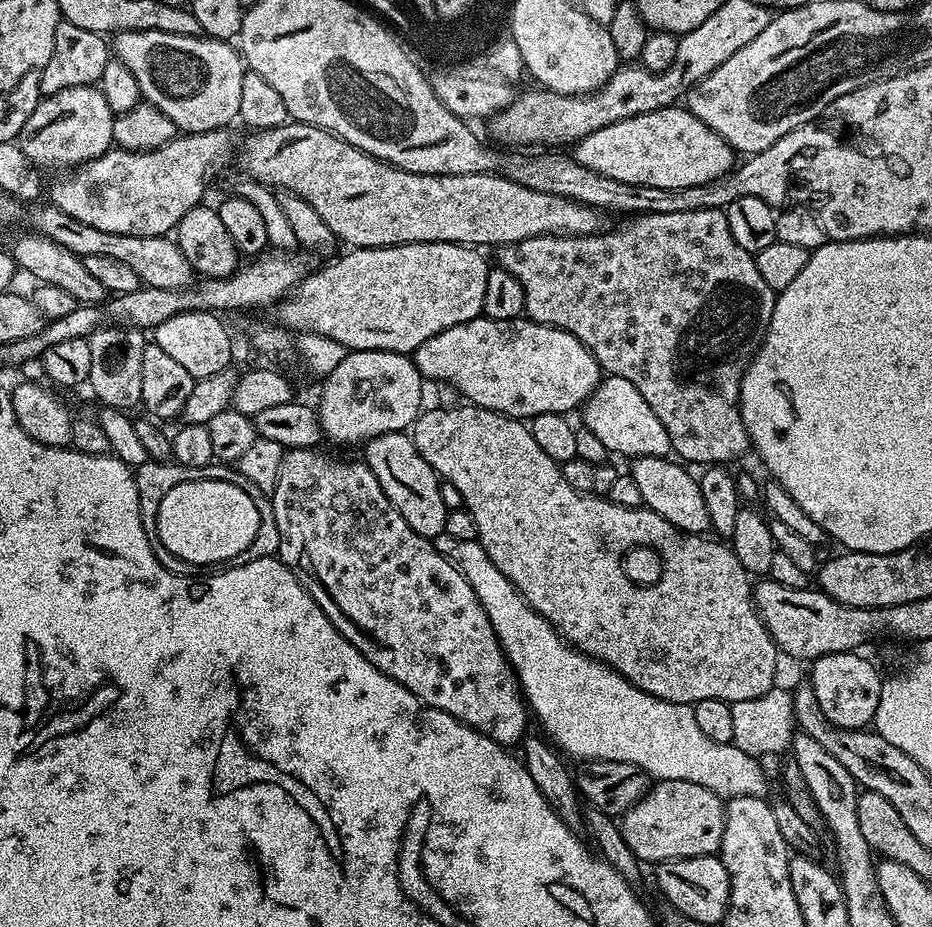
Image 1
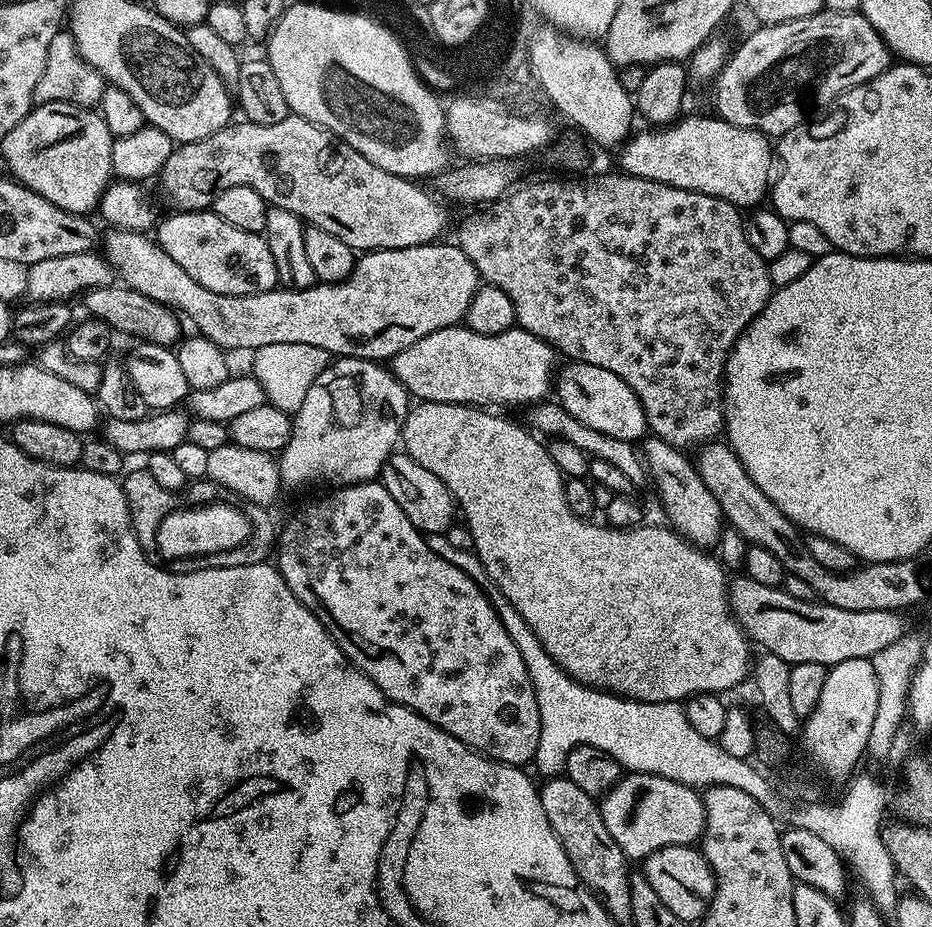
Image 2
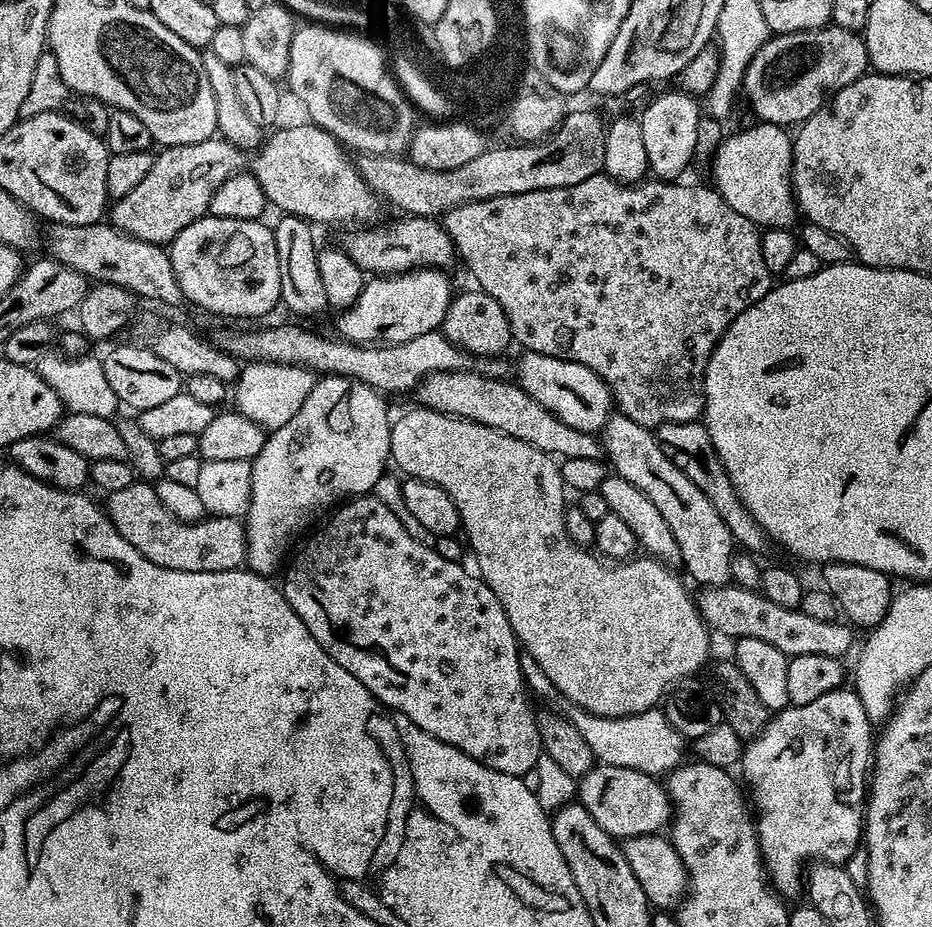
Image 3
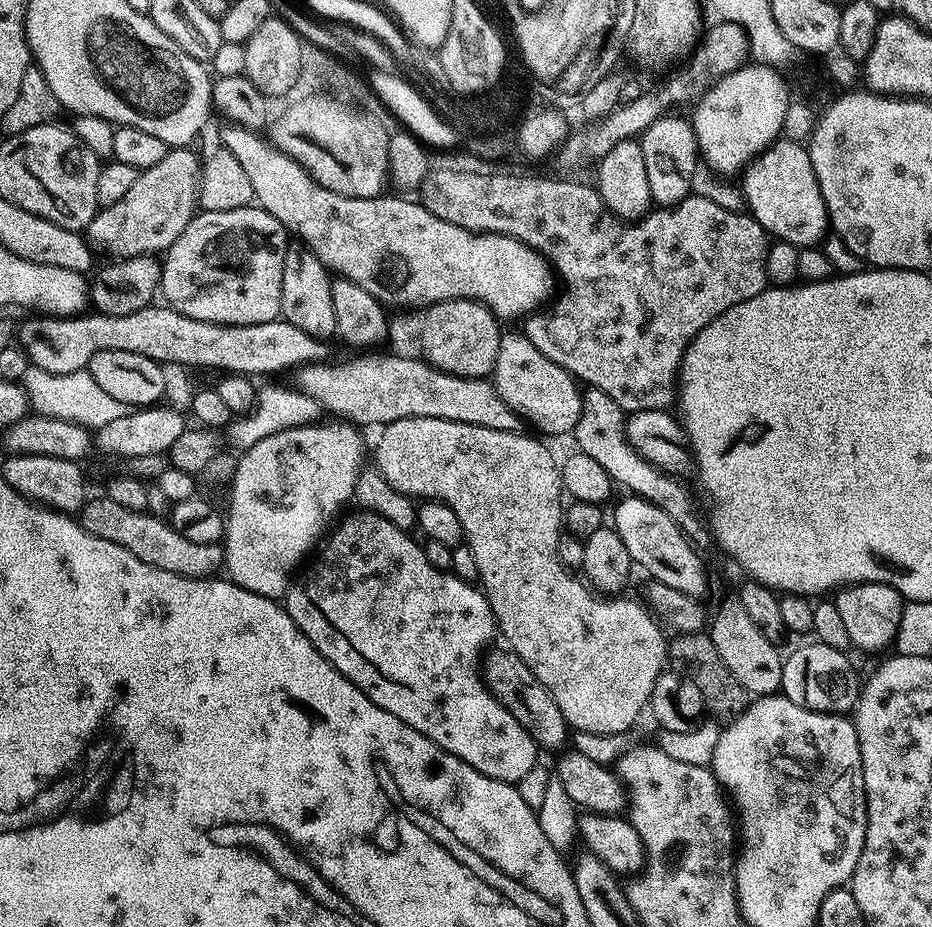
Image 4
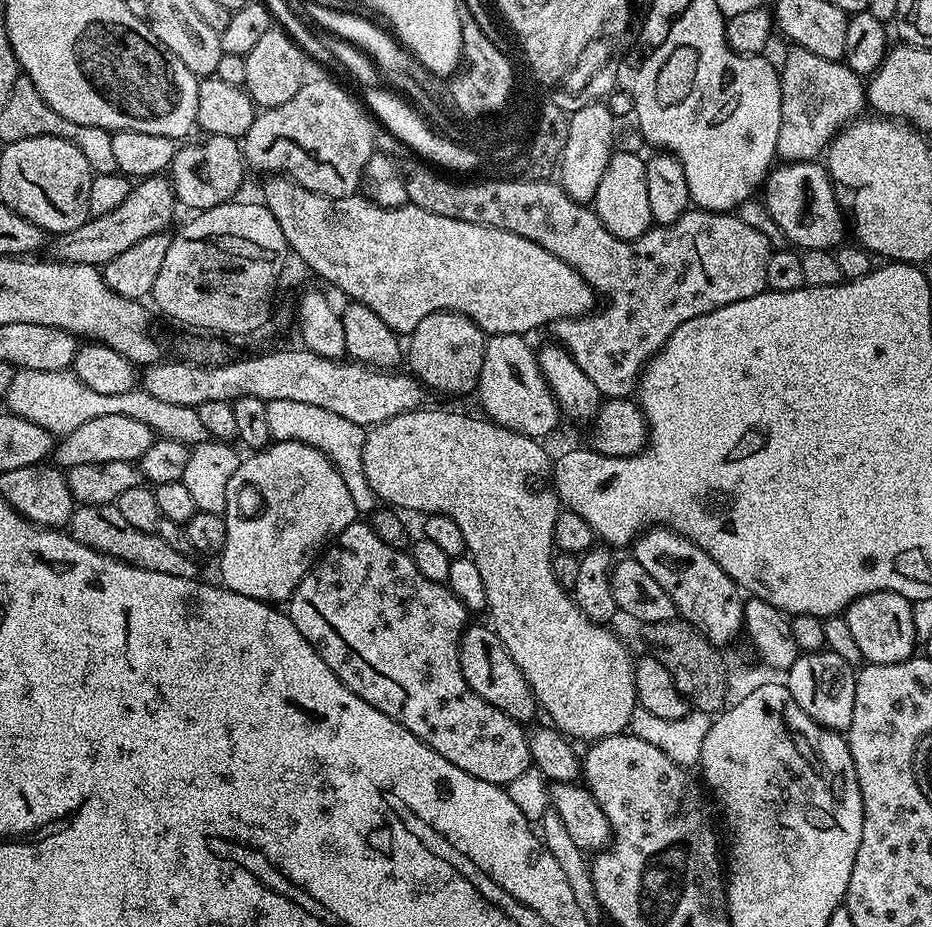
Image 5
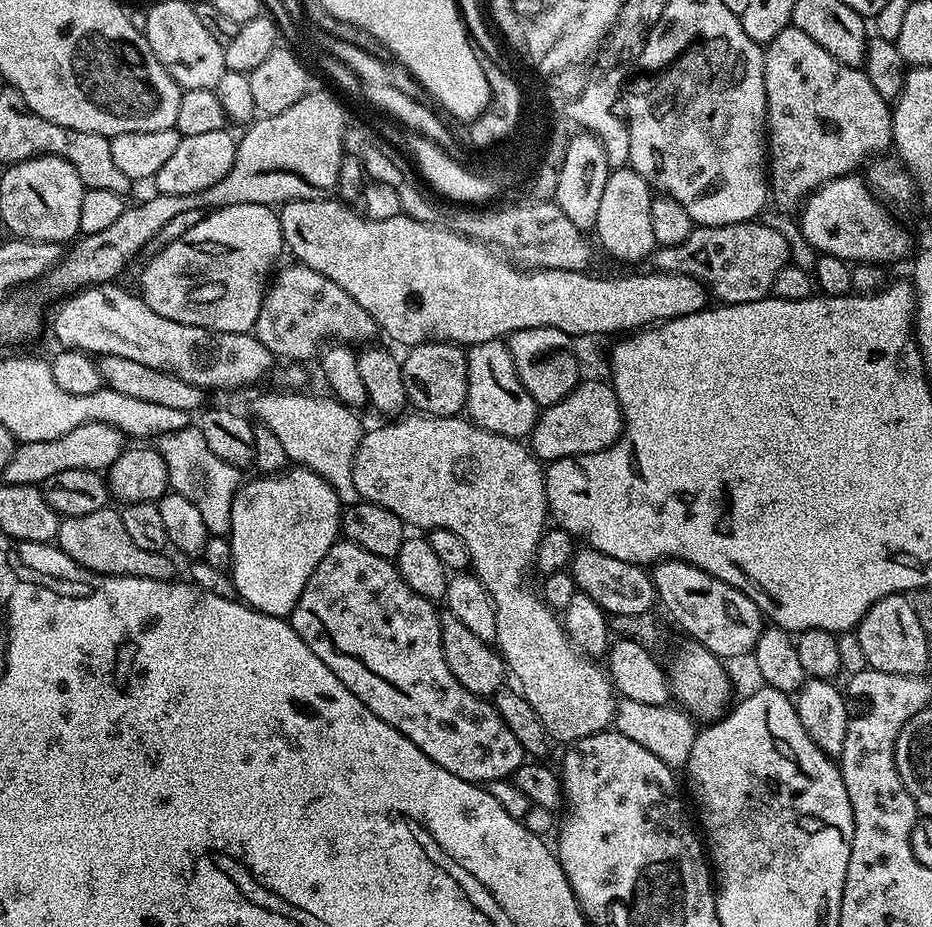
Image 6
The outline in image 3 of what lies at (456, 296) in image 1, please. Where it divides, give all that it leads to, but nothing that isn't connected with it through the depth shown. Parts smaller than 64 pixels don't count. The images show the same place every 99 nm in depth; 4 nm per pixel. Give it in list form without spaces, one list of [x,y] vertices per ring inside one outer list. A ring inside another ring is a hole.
[[[108,222],[86,226],[52,224],[49,229],[47,255],[70,266],[70,270],[78,270],[89,281],[122,286],[137,298],[144,299],[145,296],[148,300],[161,300],[164,304],[176,304],[185,299],[178,286],[178,278],[174,278],[172,259],[161,245],[128,236]],[[418,268],[391,276],[373,275],[362,294],[336,320],[335,335],[355,344],[397,344],[410,342],[418,334],[430,334],[443,325],[454,295],[449,273],[438,268]]]

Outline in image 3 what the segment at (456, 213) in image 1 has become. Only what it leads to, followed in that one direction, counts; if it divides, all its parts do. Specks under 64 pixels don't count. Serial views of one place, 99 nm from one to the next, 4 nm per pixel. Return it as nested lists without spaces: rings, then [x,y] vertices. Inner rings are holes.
[[[311,122],[292,124],[289,128],[277,127],[272,137],[265,139],[260,147],[255,149],[250,165],[252,177],[262,186],[269,205],[274,209],[281,208],[281,213],[289,216],[301,216],[302,219],[319,224],[352,224],[348,226],[368,226],[377,219],[382,201],[376,191],[362,178],[359,167],[347,156],[345,145],[335,136],[322,130]],[[223,138],[194,142],[190,146],[165,147],[160,153],[157,151],[146,178],[142,178],[130,194],[111,205],[112,227],[142,242],[171,245],[172,239],[186,230],[186,226],[209,215],[208,207],[214,198],[214,190],[245,167],[244,156],[245,149]]]

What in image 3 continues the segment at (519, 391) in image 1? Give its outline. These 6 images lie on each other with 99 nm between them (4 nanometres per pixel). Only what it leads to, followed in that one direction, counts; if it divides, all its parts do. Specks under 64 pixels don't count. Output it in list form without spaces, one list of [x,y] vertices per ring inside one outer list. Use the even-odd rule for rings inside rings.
[[[276,324],[273,328],[256,328],[253,332],[228,332],[222,347],[241,362],[265,360],[275,364],[297,364],[317,374],[349,376],[351,380],[360,380],[381,394],[411,393],[430,374],[454,372],[465,367],[465,353],[452,345],[440,330],[418,334],[418,338],[410,338],[410,342],[397,344],[355,344],[329,336],[319,336],[296,324]]]

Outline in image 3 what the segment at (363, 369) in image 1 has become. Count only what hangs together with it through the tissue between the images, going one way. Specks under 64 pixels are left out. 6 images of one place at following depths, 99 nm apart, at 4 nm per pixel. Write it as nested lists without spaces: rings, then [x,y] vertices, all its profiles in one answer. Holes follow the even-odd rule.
[[[324,374],[317,379],[314,390],[310,390],[306,397],[306,402],[302,402],[298,414],[294,414],[294,418],[290,418],[286,426],[278,426],[265,435],[262,450],[258,450],[258,454],[250,461],[252,477],[246,515],[246,564],[251,571],[260,576],[271,577],[272,571],[283,562],[284,555],[288,552],[288,543],[311,520],[319,521],[333,506],[349,498],[367,496],[375,489],[378,478],[385,475],[387,468],[384,467],[389,467],[392,455],[392,420],[390,415],[388,416],[388,404],[384,400],[387,399],[381,393],[360,380],[351,380],[349,376]]]

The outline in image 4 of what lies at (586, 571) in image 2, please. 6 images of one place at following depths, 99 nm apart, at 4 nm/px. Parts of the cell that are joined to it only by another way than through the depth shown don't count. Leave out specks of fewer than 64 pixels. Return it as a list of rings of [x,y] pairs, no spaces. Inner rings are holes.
[[[402,418],[383,425],[381,432],[384,433],[376,440],[376,461],[374,461],[376,471],[380,472],[382,478],[386,478],[386,482],[390,482],[390,486],[394,486],[394,490],[398,490],[403,496],[415,498],[420,502],[440,500],[446,506],[450,506],[454,514],[458,514],[458,522],[462,522],[466,546],[478,562],[479,583],[482,585],[482,591],[488,597],[488,605],[492,607],[492,613],[496,615],[499,635],[501,637],[504,635],[505,642],[503,643],[515,652],[518,658],[522,658],[522,662],[530,666],[534,678],[538,678],[538,682],[546,686],[554,702],[558,702],[558,710],[562,710],[562,716],[568,723],[569,729],[577,733],[589,732],[592,736],[618,736],[627,733],[627,728],[649,707],[654,682],[660,677],[660,673],[665,671],[667,664],[664,663],[669,663],[670,660],[670,640],[669,637],[664,637],[664,632],[660,629],[661,621],[643,599],[631,600],[628,594],[597,598],[575,571],[565,570],[560,565],[558,542],[562,535],[562,503],[560,504],[562,485],[558,460],[552,457],[551,450],[542,441],[535,440],[535,438],[540,438],[535,435],[524,436],[523,431],[490,430],[486,426],[474,426],[446,418]]]

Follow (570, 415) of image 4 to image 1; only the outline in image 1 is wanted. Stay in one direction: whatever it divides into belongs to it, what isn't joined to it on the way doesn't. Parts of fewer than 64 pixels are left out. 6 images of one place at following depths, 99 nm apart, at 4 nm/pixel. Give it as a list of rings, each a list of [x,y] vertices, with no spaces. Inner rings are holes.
[[[605,375],[591,396],[584,401],[583,412],[583,427],[593,431],[594,436],[609,453],[617,452],[620,456],[635,458],[646,455],[667,457],[672,452],[670,434],[666,434],[666,426],[658,422],[658,414],[650,410],[650,402],[646,402],[642,394],[638,394],[634,382],[626,382],[626,378]]]

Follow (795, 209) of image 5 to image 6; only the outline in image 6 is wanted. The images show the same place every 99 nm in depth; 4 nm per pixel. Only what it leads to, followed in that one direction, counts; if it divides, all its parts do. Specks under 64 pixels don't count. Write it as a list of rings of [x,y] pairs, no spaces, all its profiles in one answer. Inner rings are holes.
[[[856,174],[839,176],[816,189],[799,209],[800,232],[810,247],[817,248],[815,250],[817,253],[842,258],[852,264],[889,266],[888,264],[894,263],[895,260],[902,259],[908,251],[909,253],[913,251],[912,236],[888,213],[889,205],[881,200],[861,177],[860,180],[858,177]]]

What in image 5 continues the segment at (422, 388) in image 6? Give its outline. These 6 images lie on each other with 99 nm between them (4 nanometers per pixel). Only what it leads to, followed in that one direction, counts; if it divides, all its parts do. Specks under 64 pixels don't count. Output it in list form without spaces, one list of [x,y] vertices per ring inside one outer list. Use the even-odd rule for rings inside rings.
[[[435,312],[426,314],[422,322],[407,337],[406,364],[411,375],[415,376],[429,393],[441,392],[444,396],[464,396],[467,392],[477,391],[482,374],[482,358],[484,357],[484,341],[486,334],[470,318],[457,312]]]

